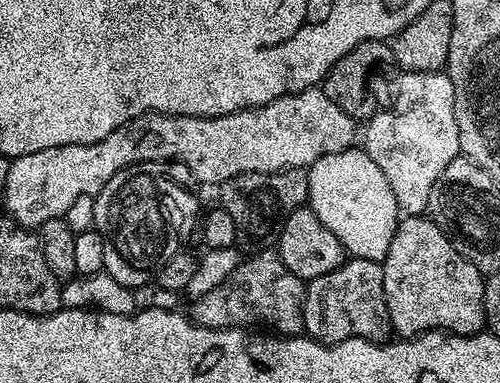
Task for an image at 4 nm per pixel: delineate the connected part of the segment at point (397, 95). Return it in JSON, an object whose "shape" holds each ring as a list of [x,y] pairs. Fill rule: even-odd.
{"shape":[[[445,71],[402,72],[394,80],[394,97],[385,108],[375,112],[365,125],[364,150],[388,178],[399,213],[423,215],[436,178],[462,150],[460,130],[456,130],[454,87]]]}

